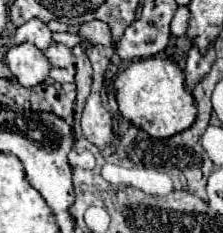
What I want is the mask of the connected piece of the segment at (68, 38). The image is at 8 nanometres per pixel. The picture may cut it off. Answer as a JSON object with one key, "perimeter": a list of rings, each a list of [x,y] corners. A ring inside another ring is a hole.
{"perimeter":[[[54,33],[54,41],[58,41],[58,43],[62,43],[62,45],[66,45],[66,47],[74,47],[74,45],[82,45],[82,47],[94,47],[90,41],[86,41],[86,39],[82,39],[80,35],[76,35],[76,33]]]}

